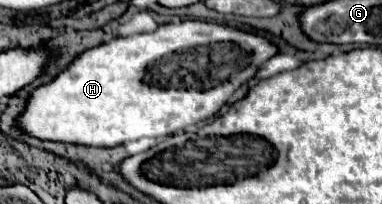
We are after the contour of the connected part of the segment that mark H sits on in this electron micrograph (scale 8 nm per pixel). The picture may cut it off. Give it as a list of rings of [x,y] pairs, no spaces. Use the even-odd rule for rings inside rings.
[[[196,19],[160,25],[152,33],[116,37],[108,43],[84,51],[54,81],[38,87],[32,93],[28,107],[20,117],[20,127],[28,135],[34,135],[38,139],[80,143],[92,147],[116,147],[122,145],[124,141],[136,141],[142,137],[164,137],[170,133],[174,135],[184,127],[198,125],[200,121],[216,117],[218,111],[230,101],[232,93],[250,79],[254,79],[262,63],[274,57],[276,53],[278,49],[268,45],[266,37],[232,29],[228,25],[206,23]]]

